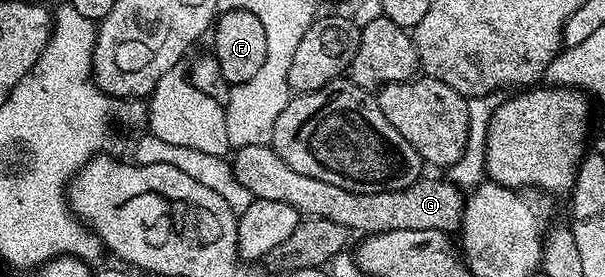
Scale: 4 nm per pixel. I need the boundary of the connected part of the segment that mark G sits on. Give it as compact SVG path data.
M247 145L238 148L234 155L235 159L230 160L231 174L246 194L293 205L300 216L309 219L337 221L337 225L347 228L348 232L360 231L363 237L397 229L437 229L455 233L463 221L464 192L446 178L421 177L405 189L385 193L353 193L341 189L341 185L329 185L329 181L317 181L317 177L305 177L305 173L289 169L270 145Z

